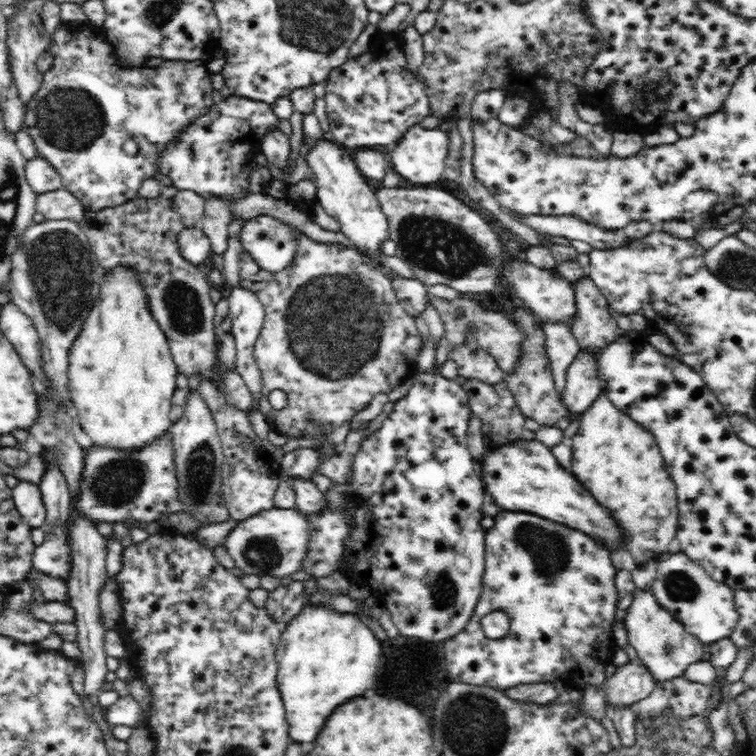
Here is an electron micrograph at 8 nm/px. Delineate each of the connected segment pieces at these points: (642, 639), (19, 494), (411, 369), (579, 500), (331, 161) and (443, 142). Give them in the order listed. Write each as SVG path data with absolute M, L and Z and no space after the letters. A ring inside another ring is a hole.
M636 587L623 623L628 633L627 644L635 648L638 658L650 669L658 682L680 676L684 668L701 660L700 654L705 650L704 644L689 634L674 614L659 603L652 588L642 590Z
M20 481L11 489L11 498L20 517L31 529L42 527L45 520L45 506L36 484Z
M308 236L301 238L300 246L296 253L295 261L284 271L279 273L268 273L254 264L252 257L244 251L240 256L239 286L256 293L260 302L265 306L265 317L258 338L254 342L252 350L253 362L260 372L260 394L258 398L258 411L260 411L271 430L274 430L287 438L292 437L317 437L324 436L336 428L340 428L344 422L349 422L350 418L363 410L370 404L370 401L377 395L386 395L394 390L399 384L413 378L418 371L417 358L422 349L422 336L416 327L415 317L412 316L398 300L391 285L390 273L382 266L374 262L372 257L356 251L356 249L346 248L337 244L326 244L313 241ZM273 390L281 390L287 396L286 408L276 410L268 401L268 396Z
M538 439L517 440L497 451L489 452L480 466L484 485L490 486L494 500L506 510L536 514L560 525L576 529L600 543L605 549L627 548L629 532L611 510L594 498L570 470L558 463L544 443Z
M303 130L302 144L306 144L304 160L315 178L316 201L342 225L341 231L348 234L359 248L379 250L379 243L388 236L388 223L376 200L374 188L366 184L365 177L355 163L356 154L348 154L345 148L323 136L312 136Z
M421 125L413 126L392 152L393 168L404 178L405 184L408 182L416 182L416 184L438 182L442 178L442 172L447 167L447 160L450 156L450 141L450 133L440 130L438 127L428 129Z

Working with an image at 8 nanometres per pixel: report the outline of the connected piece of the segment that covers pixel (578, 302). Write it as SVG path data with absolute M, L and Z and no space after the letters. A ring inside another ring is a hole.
M592 279L575 281L574 314L570 316L572 334L580 347L592 344L592 347L604 349L608 342L618 335L614 333L617 322L610 320L613 311L600 289Z

